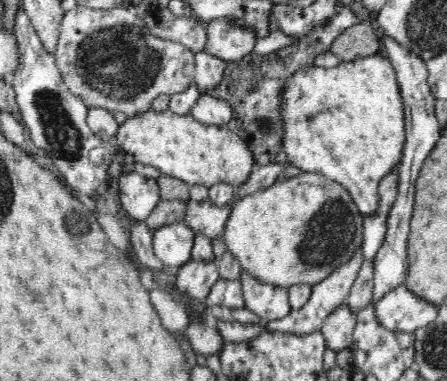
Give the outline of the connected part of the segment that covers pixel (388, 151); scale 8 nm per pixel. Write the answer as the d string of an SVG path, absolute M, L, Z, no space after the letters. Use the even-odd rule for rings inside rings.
M376 54L362 56L355 60L342 61L337 67L331 67L331 69L317 67L314 64L311 67L299 68L282 83L281 91L279 91L278 111L279 118L282 119L282 150L286 153L287 162L295 167L299 167L303 172L317 172L327 177L327 179L340 183L349 191L353 201L357 204L359 211L364 217L375 214L380 209L380 199L378 196L379 180L400 163L406 138L402 95L400 94L400 87L396 80L396 71L392 67L390 60L387 57L381 57L381 55Z

